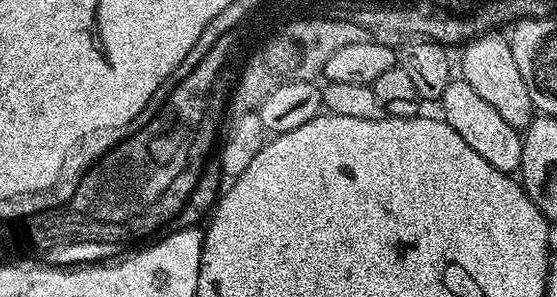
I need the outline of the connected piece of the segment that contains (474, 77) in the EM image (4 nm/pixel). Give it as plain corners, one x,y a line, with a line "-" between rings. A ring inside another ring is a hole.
486,33
477,36
476,39
470,39
464,44
461,55
461,71
460,78
467,81
467,85
471,85
471,89
475,89
475,93
479,93
479,97
483,97
483,101
488,101
507,121
507,125
518,129
524,129
529,126
529,122
535,117
535,108
531,101
531,93
527,93
527,85
523,82
523,76
519,74
519,65
515,65
515,53
511,53
508,38
501,33

